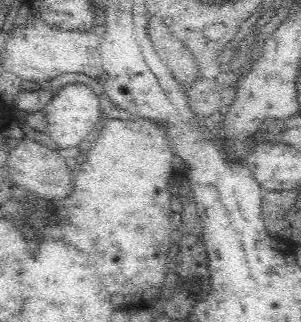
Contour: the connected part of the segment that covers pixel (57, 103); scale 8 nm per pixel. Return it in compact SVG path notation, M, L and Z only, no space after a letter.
M81 80L63 86L54 94L54 97L47 103L42 113L47 119L45 131L50 139L58 145L59 149L66 147L82 146L82 143L90 143L88 135L94 135L101 122L99 96L89 88L88 81Z

